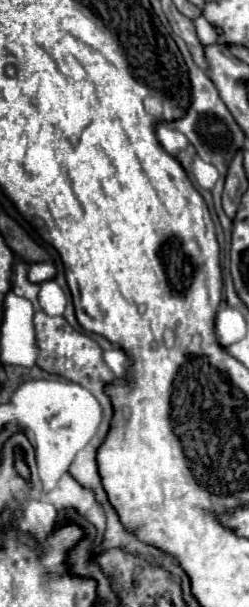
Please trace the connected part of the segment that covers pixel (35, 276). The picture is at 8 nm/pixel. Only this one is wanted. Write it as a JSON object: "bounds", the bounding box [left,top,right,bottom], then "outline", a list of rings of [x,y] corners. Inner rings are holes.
{"bounds":[27,263,55,283],"outline":[[[31,263],[27,275],[29,275],[31,283],[43,283],[43,281],[53,279],[55,267],[51,263]]]}

